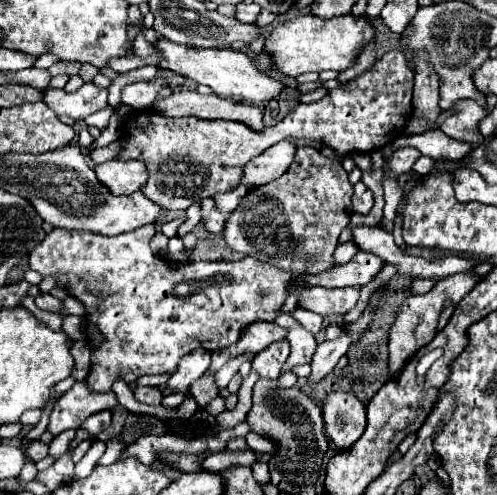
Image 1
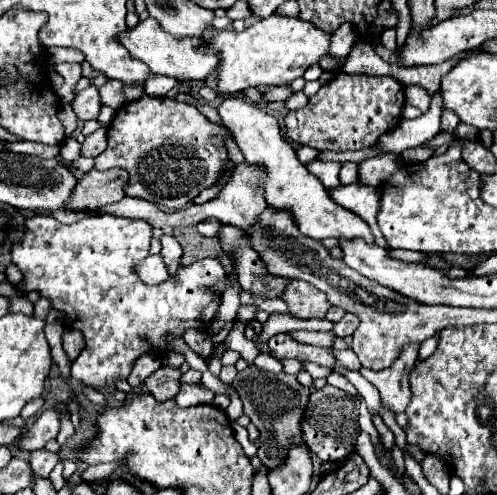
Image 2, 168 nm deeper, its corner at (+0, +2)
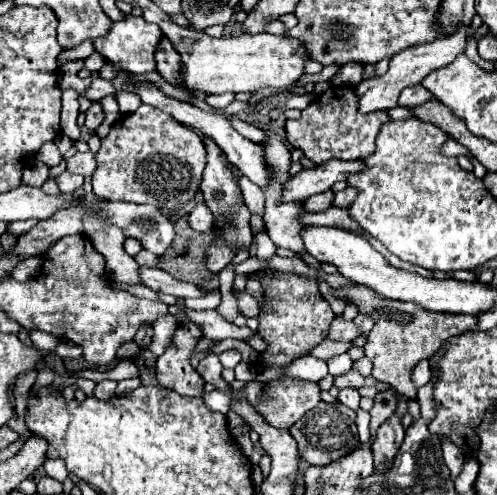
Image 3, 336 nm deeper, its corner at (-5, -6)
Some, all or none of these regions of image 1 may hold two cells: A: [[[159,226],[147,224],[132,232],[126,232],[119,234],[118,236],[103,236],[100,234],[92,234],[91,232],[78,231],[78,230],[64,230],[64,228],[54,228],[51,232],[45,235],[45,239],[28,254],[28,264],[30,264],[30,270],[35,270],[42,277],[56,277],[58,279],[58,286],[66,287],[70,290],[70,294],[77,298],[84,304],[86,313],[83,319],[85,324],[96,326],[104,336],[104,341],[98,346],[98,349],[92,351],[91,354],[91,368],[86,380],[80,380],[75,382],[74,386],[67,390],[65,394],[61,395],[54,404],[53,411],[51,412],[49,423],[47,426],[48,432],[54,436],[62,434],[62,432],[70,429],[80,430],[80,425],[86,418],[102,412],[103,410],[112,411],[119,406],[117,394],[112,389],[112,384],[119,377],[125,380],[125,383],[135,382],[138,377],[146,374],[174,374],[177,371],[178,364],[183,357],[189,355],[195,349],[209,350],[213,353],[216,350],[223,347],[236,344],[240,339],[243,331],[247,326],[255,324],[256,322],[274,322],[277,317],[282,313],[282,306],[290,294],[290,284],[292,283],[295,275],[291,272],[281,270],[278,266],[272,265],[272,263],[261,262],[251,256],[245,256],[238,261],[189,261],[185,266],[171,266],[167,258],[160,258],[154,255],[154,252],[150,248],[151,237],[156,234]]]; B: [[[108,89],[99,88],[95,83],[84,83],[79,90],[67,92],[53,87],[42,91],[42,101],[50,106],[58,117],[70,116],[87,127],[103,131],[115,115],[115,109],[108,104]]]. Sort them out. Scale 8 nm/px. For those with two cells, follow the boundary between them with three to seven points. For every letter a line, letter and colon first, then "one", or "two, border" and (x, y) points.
A: two, border (87, 379), (87, 384), (95, 390), (104, 391), (111, 389)
B: two, border (108, 104), (102, 109), (90, 113), (82, 122)

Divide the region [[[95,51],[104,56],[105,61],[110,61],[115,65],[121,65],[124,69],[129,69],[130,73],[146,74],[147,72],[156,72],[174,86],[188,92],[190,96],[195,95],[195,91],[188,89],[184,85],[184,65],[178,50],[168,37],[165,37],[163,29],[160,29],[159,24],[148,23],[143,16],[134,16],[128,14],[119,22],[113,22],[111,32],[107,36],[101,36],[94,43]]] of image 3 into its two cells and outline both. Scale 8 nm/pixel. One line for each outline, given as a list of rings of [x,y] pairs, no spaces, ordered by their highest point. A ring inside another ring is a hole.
[[[128,14],[119,22],[113,22],[111,32],[107,36],[95,40],[95,51],[104,56],[105,61],[110,61],[115,65],[121,65],[124,69],[129,69],[130,73],[146,74],[156,72],[156,49],[165,38],[163,29],[159,24],[148,23],[143,16]]]
[[[168,37],[163,38],[159,48],[156,49],[156,64],[157,71],[166,82],[169,82],[174,88],[179,88],[188,92],[190,96],[195,95],[195,91],[188,89],[187,85],[184,85],[184,65],[178,50],[174,48],[174,45]]]

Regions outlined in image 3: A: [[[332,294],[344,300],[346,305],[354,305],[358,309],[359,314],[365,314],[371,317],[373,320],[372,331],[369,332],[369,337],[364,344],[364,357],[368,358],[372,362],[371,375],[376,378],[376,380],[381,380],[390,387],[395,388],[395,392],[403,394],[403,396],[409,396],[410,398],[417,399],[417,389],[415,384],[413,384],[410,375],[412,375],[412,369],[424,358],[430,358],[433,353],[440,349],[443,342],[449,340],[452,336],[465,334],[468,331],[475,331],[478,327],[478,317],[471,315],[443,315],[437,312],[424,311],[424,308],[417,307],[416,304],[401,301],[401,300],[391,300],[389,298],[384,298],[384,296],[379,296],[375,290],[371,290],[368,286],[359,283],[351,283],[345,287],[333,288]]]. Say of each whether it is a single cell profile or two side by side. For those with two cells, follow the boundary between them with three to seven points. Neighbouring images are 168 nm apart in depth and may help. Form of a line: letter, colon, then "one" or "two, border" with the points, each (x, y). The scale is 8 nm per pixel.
A: one

